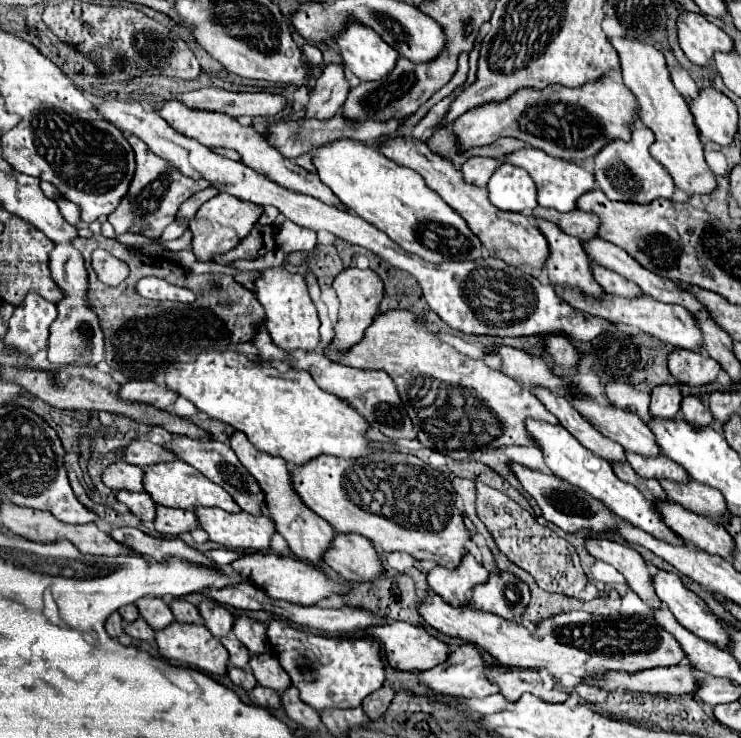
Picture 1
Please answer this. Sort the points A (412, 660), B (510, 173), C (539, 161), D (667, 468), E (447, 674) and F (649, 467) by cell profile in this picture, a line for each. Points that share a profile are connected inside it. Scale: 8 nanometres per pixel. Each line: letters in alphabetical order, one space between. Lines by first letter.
A
B
C
D F
E

